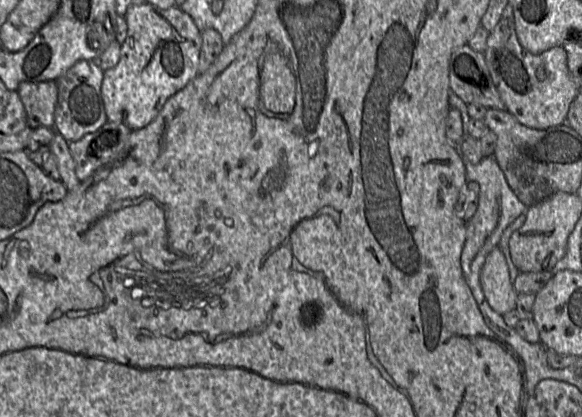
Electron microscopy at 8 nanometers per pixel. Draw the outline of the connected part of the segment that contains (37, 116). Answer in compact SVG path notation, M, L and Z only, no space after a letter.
M55 80L23 81L16 91L23 104L26 120L31 129L40 126L54 128L54 113L58 95Z

